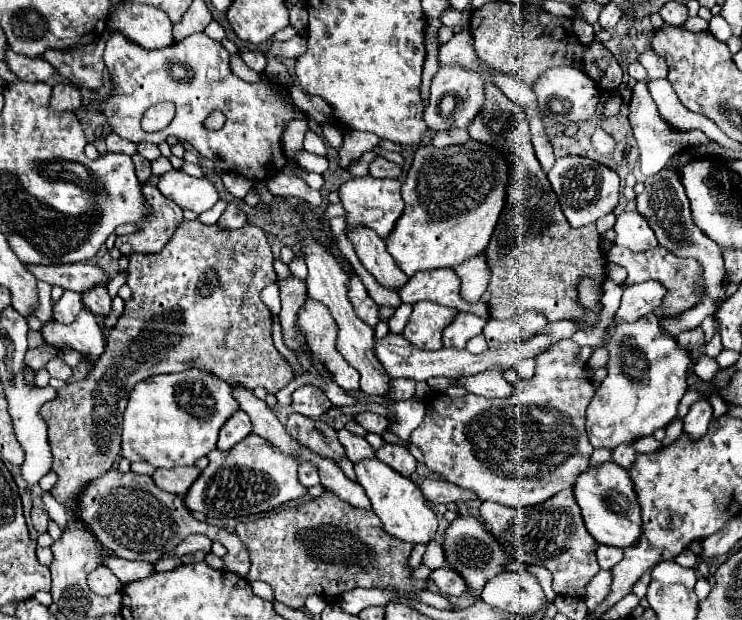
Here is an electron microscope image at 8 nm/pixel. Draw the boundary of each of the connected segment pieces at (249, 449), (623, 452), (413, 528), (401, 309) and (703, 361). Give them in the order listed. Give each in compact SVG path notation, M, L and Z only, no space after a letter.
M250 434L228 452L212 450L208 458L210 464L202 470L184 498L184 504L192 512L202 512L208 518L240 518L246 514L260 514L306 494L306 488L298 482L298 462L284 456L276 446L270 446L270 442L264 442L258 434Z
M618 446L618 450L614 450L614 454L612 454L612 460L618 466L630 470L634 466L634 462L636 462L636 450L632 446Z
M378 458L362 460L362 462L354 464L354 470L356 470L358 482L366 490L366 496L370 498L374 514L382 522L382 530L388 536L398 538L402 542L410 542L410 544L430 544L434 540L434 534L438 528L436 514L424 502L422 492L418 490L418 486L410 478L398 474L396 470L392 470L390 466L386 466Z
M400 304L400 306L398 306L398 310L394 312L394 316L388 320L390 332L394 332L394 334L400 334L400 332L404 330L404 326L406 326L406 320L408 320L410 312L412 312L412 306Z
M706 354L698 356L698 360L694 362L694 372L696 372L696 376L700 376L700 378L706 380L706 382L710 382L718 370L720 370L720 366L716 364L716 360L710 358L710 356L706 356Z

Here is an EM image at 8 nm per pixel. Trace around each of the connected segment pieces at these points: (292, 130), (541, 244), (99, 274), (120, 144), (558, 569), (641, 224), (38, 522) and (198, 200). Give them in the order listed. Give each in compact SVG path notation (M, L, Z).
M292 120L286 124L286 132L282 138L284 144L284 152L292 154L292 158L296 156L296 152L302 150L302 142L304 142L304 134L308 130L308 122L306 120Z
M492 82L484 84L484 94L484 106L466 130L470 138L482 140L502 150L514 172L506 194L506 206L486 248L488 264L492 270L488 284L488 292L492 294L488 304L490 316L504 320L520 314L522 310L534 308L542 310L550 322L558 322L562 318L582 318L580 328L588 330L598 320L598 316L586 314L578 306L576 284L578 276L598 274L598 262L606 262L604 252L598 248L600 234L596 232L594 224L574 230L566 222L558 206L558 198L554 198L550 182L540 170L540 162L536 160L530 142L526 110L502 94Z
M58 264L58 266L26 266L38 280L48 282L50 286L60 286L64 290L74 290L74 292L82 292L86 290L86 286L96 286L98 282L102 282L102 286L106 286L108 276L106 272L102 272L98 266L94 264Z
M111 132L106 136L105 142L108 152L122 152L130 156L137 152L137 143L135 144L134 142L123 139L114 132Z
M572 490L558 492L548 502L522 510L496 502L482 502L480 514L506 554L510 554L510 558L544 566L552 572L552 588L560 596L582 598L582 594L586 592L586 582L590 582L590 578L600 572L600 566L596 562L598 542L588 534L584 526Z
M632 210L632 212L622 212L622 214L616 218L614 232L616 232L614 244L624 246L624 248L628 248L628 250L632 250L632 252L650 250L650 248L654 248L654 246L658 244L652 228L650 228L648 222L642 218L642 214L636 212L636 210Z
M32 508L30 516L32 516L32 526L38 532L46 532L46 528L48 528L48 516L46 516L46 512L40 510L40 508Z
M170 170L160 176L158 190L180 208L194 210L196 214L210 210L218 202L218 192L206 178L194 178L182 170Z

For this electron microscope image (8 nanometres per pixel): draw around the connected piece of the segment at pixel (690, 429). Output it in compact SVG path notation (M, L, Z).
M698 400L692 404L690 412L684 418L684 434L690 440L698 440L706 434L708 424L712 420L712 406L708 400Z

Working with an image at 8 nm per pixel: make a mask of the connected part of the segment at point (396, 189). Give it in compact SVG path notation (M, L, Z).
M362 176L362 178L352 178L348 182L344 182L338 192L340 192L340 200L342 206L346 210L346 234L350 230L354 230L354 226L364 226L364 228L372 228L380 238L388 238L390 232L394 230L396 220L402 216L404 210L404 200L400 196L400 180L390 180L390 178L372 178Z

